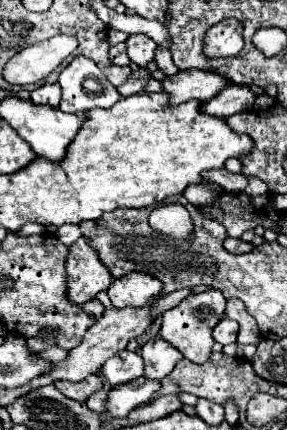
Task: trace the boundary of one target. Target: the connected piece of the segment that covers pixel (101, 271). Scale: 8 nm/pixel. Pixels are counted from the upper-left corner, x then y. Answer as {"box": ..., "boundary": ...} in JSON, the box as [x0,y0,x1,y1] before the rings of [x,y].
{"box":[66,238,112,304],"boundary":[[[78,238],[66,256],[66,296],[74,304],[92,300],[98,292],[108,290],[112,276],[98,260],[96,252],[86,244],[86,238]]]}

